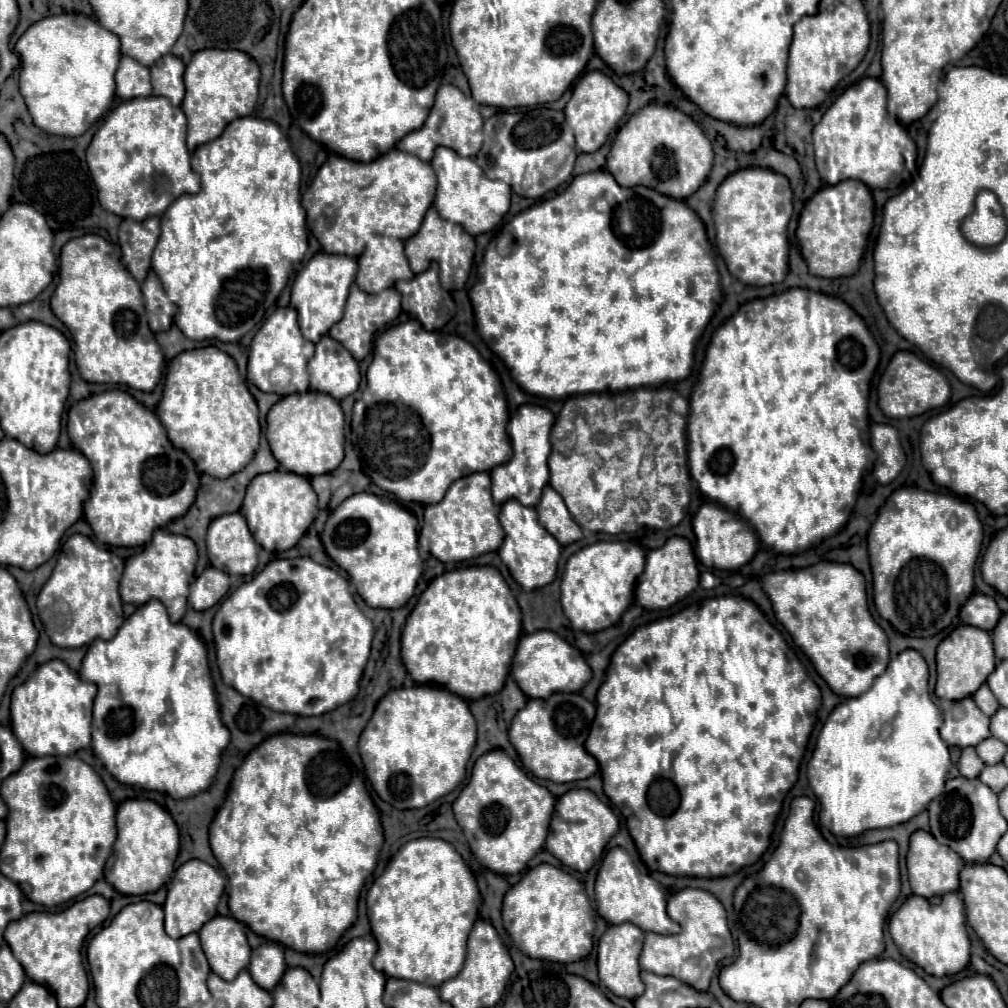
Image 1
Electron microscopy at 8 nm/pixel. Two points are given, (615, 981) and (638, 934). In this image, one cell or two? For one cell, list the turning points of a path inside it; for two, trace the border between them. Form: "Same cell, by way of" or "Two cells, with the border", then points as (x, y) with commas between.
Same cell, by way of (628, 953)

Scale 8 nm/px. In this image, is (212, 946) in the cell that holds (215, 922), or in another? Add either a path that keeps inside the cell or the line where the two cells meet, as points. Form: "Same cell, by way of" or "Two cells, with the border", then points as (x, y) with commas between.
Same cell, by way of (211, 936)

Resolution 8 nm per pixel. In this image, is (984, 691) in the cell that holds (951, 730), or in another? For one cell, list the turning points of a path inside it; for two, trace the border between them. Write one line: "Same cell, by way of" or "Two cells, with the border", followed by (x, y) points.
Two cells, with the border (972, 696), (972, 699), (976, 702), (976, 705), (982, 710), (982, 713), (985, 713), (987, 716), (990, 716)

